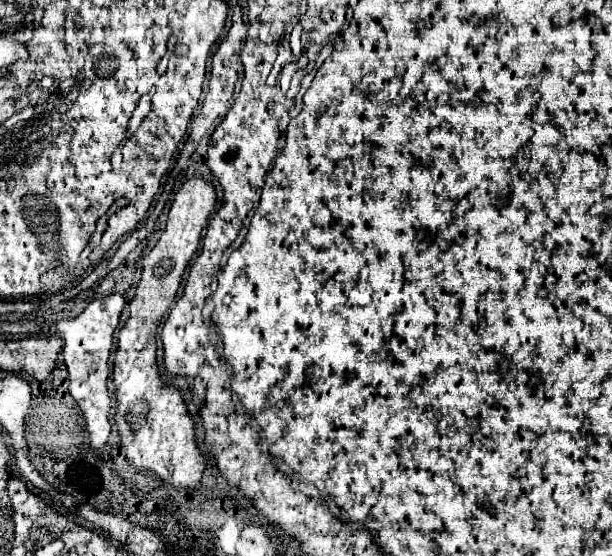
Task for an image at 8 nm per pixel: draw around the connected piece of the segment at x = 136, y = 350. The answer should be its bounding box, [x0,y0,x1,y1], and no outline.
[114,179,216,493]

